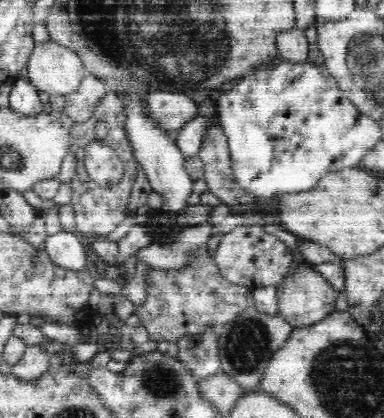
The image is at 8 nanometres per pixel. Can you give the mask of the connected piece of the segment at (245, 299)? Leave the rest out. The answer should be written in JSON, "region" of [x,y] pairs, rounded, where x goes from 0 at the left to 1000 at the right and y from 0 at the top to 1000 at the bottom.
{"region":[[[536,584],[503,605],[487,641],[398,644],[383,656],[378,677],[383,713],[346,749],[385,792],[391,813],[409,821],[424,813],[458,821],[484,801],[529,801],[547,780],[573,785],[661,732],[661,699],[586,670]]]}

